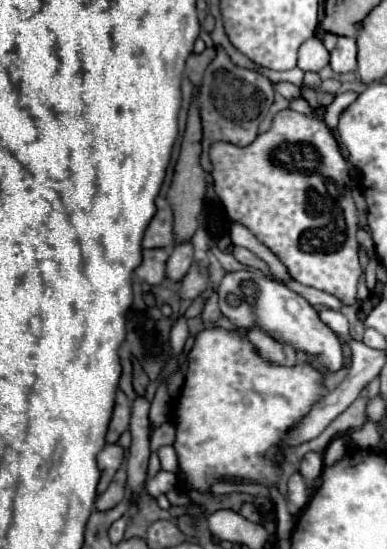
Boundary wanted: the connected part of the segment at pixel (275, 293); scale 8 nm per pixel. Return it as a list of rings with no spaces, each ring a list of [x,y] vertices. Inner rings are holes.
[[[229,272],[221,284],[219,292],[219,308],[225,318],[229,318],[237,328],[251,330],[259,326],[277,342],[293,346],[297,352],[305,352],[323,372],[337,372],[343,368],[343,350],[337,334],[321,322],[315,308],[297,292],[287,288],[281,282],[275,282],[267,276],[259,276],[257,272]]]

